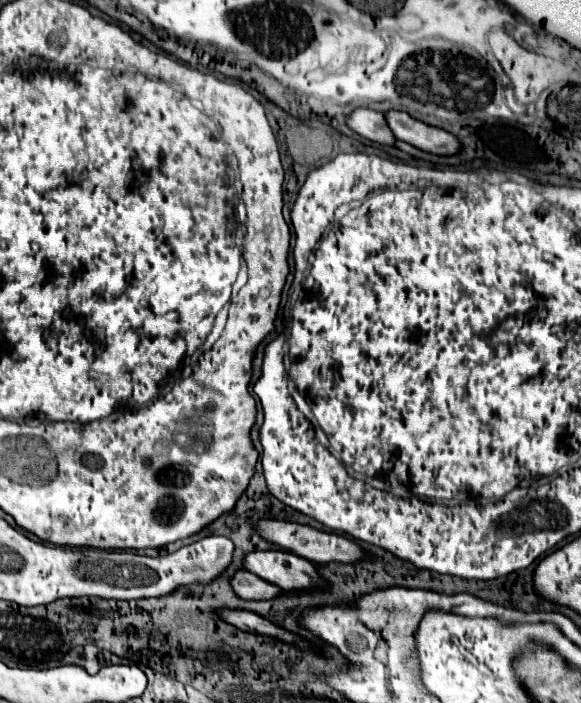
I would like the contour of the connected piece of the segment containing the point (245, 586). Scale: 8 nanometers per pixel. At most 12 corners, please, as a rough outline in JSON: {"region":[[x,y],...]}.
{"region":[[238,571],[232,587],[242,599],[256,601],[284,595],[284,589]]}

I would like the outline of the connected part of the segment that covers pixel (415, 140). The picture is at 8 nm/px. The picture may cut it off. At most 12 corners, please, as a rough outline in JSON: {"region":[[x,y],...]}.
{"region":[[388,111],[396,139],[436,155],[456,155],[458,137],[408,113]]}

